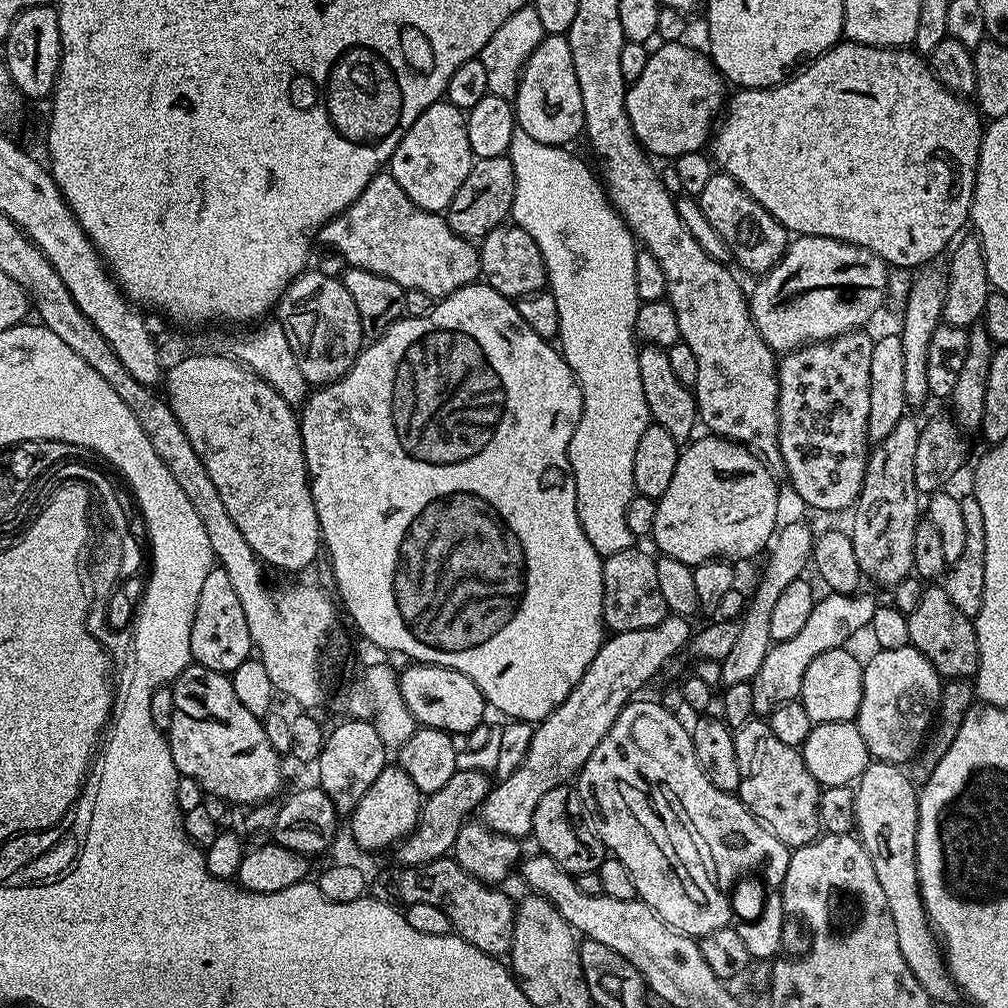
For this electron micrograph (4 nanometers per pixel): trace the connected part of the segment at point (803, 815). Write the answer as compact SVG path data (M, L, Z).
M760 718L748 720L746 726L735 729L734 735L740 775L738 795L750 814L789 849L801 848L815 840L822 832L818 818L822 785L810 770L806 770L803 751L786 746L786 742L781 742L768 723Z

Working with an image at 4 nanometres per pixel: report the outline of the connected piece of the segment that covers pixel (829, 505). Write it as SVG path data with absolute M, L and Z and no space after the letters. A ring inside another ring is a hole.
M857 330L854 332L843 332L841 336L835 336L829 340L817 340L814 344L805 344L802 348L796 348L793 352L783 353L779 357L776 365L776 377L778 378L778 442L780 443L780 461L782 468L788 471L788 480L792 483L792 488L796 491L796 496L804 504L809 504L812 508L817 508L820 512L840 512L843 508L851 509L856 503L856 499L860 496L860 491L864 485L864 475L868 473L868 458L870 455L870 441L868 438L868 419L870 418L870 354L874 343L873 337L867 336L867 331Z

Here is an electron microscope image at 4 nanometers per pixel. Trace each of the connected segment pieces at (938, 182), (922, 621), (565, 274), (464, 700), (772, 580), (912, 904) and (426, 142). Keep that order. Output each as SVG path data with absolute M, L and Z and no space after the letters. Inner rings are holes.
M841 42L835 44L830 51L822 53L803 70L797 71L780 84L775 84L773 88L741 88L733 93L715 129L714 139L710 144L713 152L711 155L715 163L728 175L733 176L746 190L746 194L750 194L750 198L754 198L754 202L763 206L789 233L841 240L878 254L885 264L893 269L916 270L921 266L931 265L935 261L932 259L944 247L947 249L961 235L959 232L963 230L964 224L966 228L969 223L972 195L976 185L976 167L980 157L980 139L984 136L982 117L965 97L941 86L931 70L929 61L919 52L907 47L878 48L874 45Z
M943 586L925 587L922 602L918 602L918 607L907 613L907 617L910 626L909 645L924 654L941 677L975 677L980 664L975 623L969 616L962 614L954 602L950 602L950 594L946 594Z
M517 130L514 138L510 138L510 146L506 155L514 166L514 202L512 203L511 223L516 224L538 246L538 250L544 259L544 265L548 271L547 287L552 293L554 302L558 305L558 347L564 353L564 360L570 366L570 370L576 375L582 390L582 418L574 430L574 438L570 438L568 457L574 474L574 486L576 487L576 505L578 506L578 522L582 522L582 530L586 530L586 538L590 538L590 546L598 550L601 558L618 554L618 550L626 550L633 547L634 537L630 534L630 526L626 526L626 506L630 498L638 495L634 486L634 450L638 450L638 441L642 434L646 434L649 424L652 423L650 406L646 406L646 393L642 390L642 378L638 374L638 340L636 334L636 319L642 301L638 298L638 286L634 282L634 258L638 251L638 241L627 224L617 214L612 203L608 200L608 193L604 191L603 183L598 179L597 173L588 169L584 160L579 160L574 153L568 152L567 147L559 144L547 144L530 138L530 134Z
M437 664L407 665L405 672L399 673L399 681L402 698L405 699L410 714L416 720L417 725L425 728L437 728L443 732L453 734L466 734L474 730L474 726L485 723L484 708L486 701L484 695L458 670L443 668Z
M792 520L788 525L781 527L775 533L770 544L772 553L768 556L768 562L764 566L764 573L760 576L760 585L757 586L750 599L747 601L743 615L739 619L740 629L730 654L720 661L722 666L721 685L737 684L738 682L751 682L754 674L758 674L758 666L762 666L762 658L773 646L773 638L770 634L770 613L774 610L782 590L790 586L790 582L798 580L801 569L805 563L812 560L812 548L814 531L808 524L800 520Z
M869 763L868 769L854 784L854 832L862 842L866 854L870 854L870 862L874 866L874 874L878 874L878 882L882 882L886 906L890 906L890 918L894 918L894 930L898 933L898 950L902 950L906 966L910 966L914 978L918 978L929 1000L945 1000L952 1004L958 997L958 989L948 975L941 949L924 915L924 903L920 897L920 883L916 873L918 788L915 783L912 785L913 777L908 777L903 771L905 769L898 764Z
M442 98L422 110L418 122L414 122L414 126L406 130L402 142L398 142L390 161L390 171L414 206L427 212L443 213L450 206L458 186L466 182L466 174L470 174L474 163L470 138L466 134L467 125L465 109Z

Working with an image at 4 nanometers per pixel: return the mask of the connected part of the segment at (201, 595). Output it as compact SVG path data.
M214 566L210 574L206 574L202 585L202 591L198 593L198 610L194 610L194 626L190 630L190 654L193 661L202 666L206 666L215 672L230 674L242 666L253 655L254 649L250 638L250 626L246 626L246 613L242 611L238 599L238 593L234 590L234 585L226 575L226 570L219 566Z

